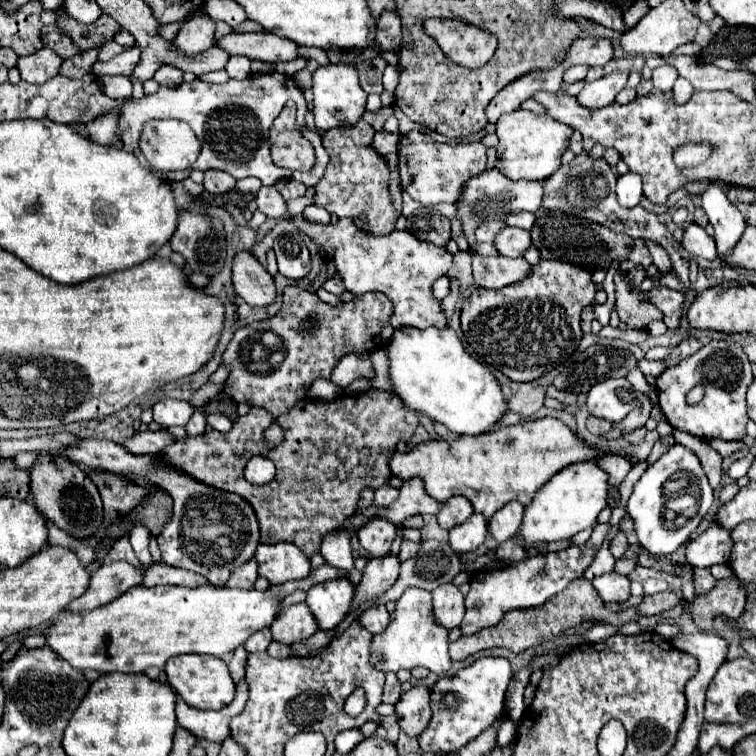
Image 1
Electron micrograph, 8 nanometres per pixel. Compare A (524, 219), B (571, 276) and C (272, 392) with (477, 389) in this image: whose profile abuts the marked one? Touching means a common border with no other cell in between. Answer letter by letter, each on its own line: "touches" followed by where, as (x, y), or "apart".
A: apart
B: touches (479, 360)
C: touches (389, 338)

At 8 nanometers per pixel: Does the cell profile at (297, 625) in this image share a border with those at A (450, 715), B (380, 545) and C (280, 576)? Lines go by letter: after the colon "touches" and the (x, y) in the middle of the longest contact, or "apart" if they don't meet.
A: apart
B: apart
C: apart

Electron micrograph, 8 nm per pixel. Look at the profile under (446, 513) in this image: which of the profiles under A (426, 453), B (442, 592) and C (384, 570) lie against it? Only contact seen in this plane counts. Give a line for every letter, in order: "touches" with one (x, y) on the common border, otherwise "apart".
A: touches (465, 497)
B: apart
C: apart

